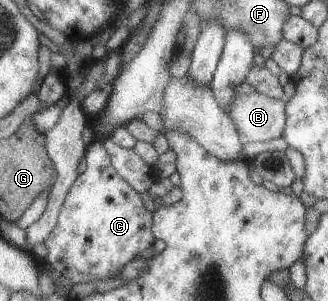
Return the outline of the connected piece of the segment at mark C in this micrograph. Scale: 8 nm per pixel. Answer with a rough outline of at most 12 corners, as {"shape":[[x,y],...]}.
{"shape":[[101,140],[41,261],[73,284],[152,247],[152,213]]}

